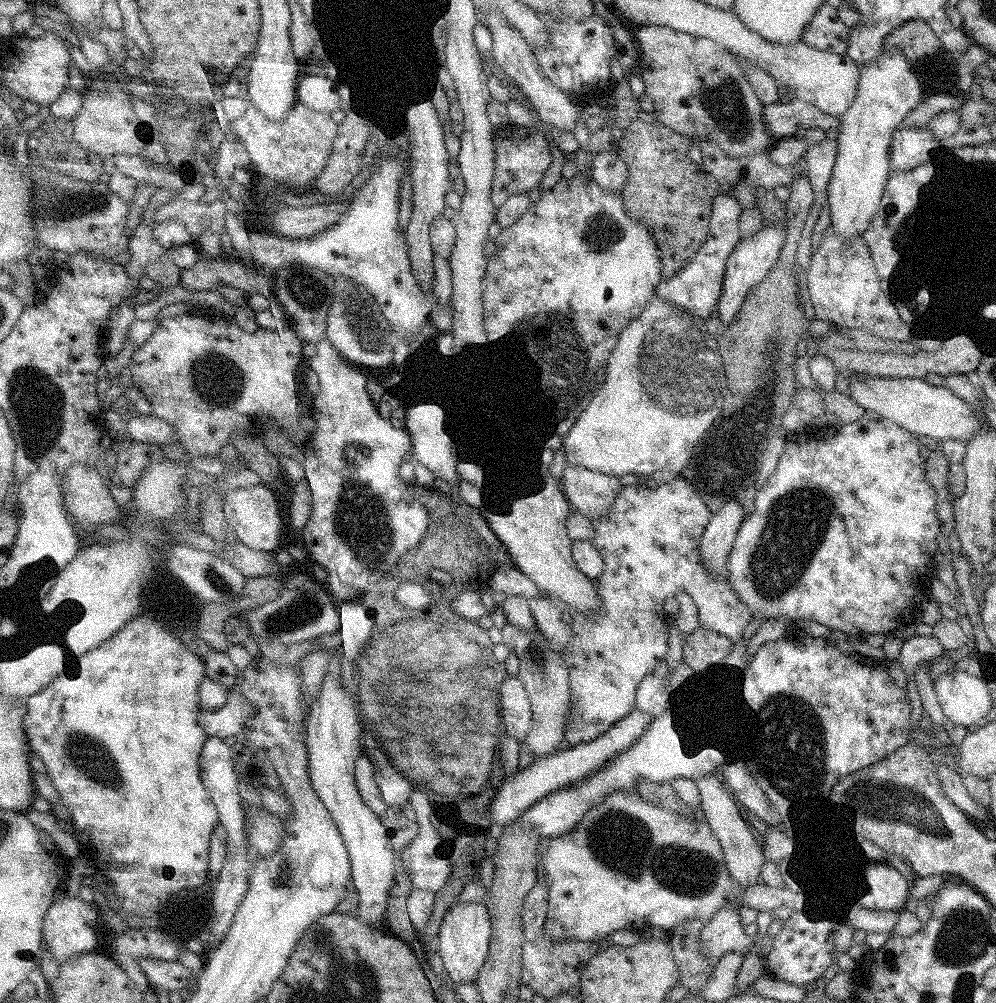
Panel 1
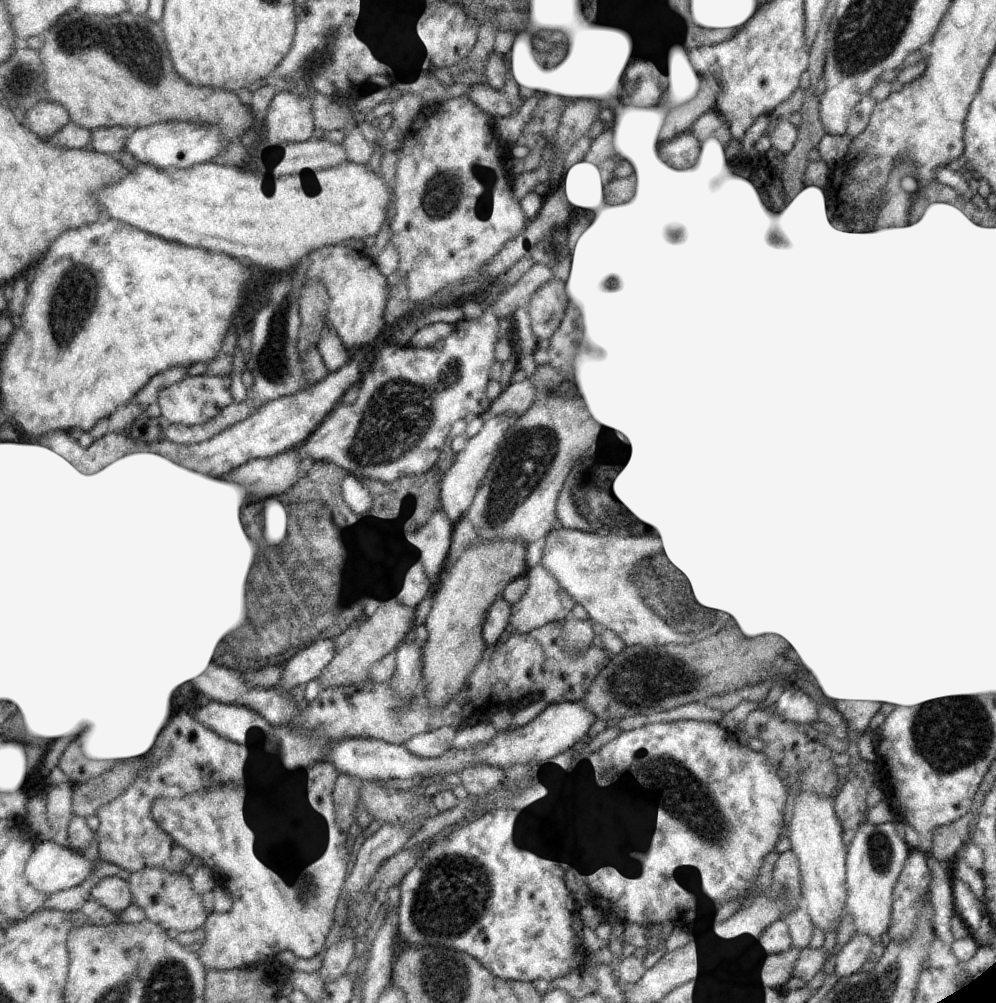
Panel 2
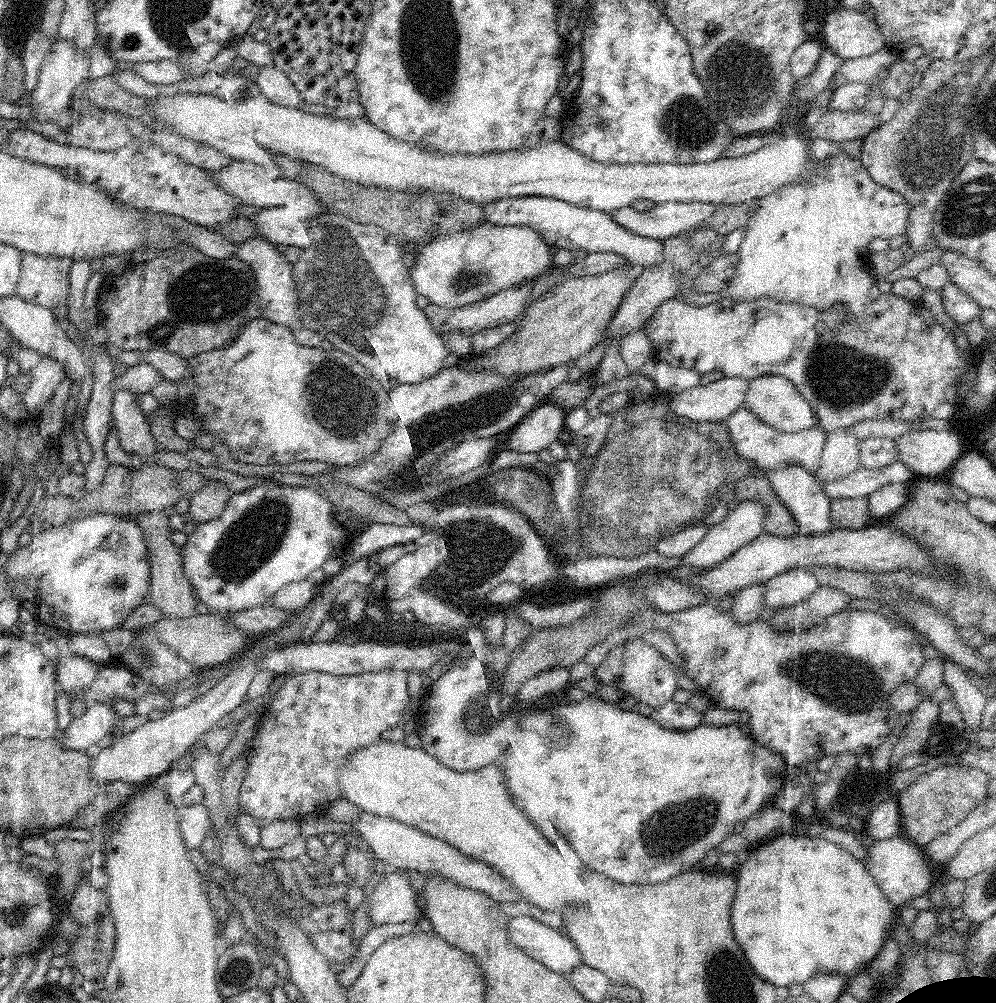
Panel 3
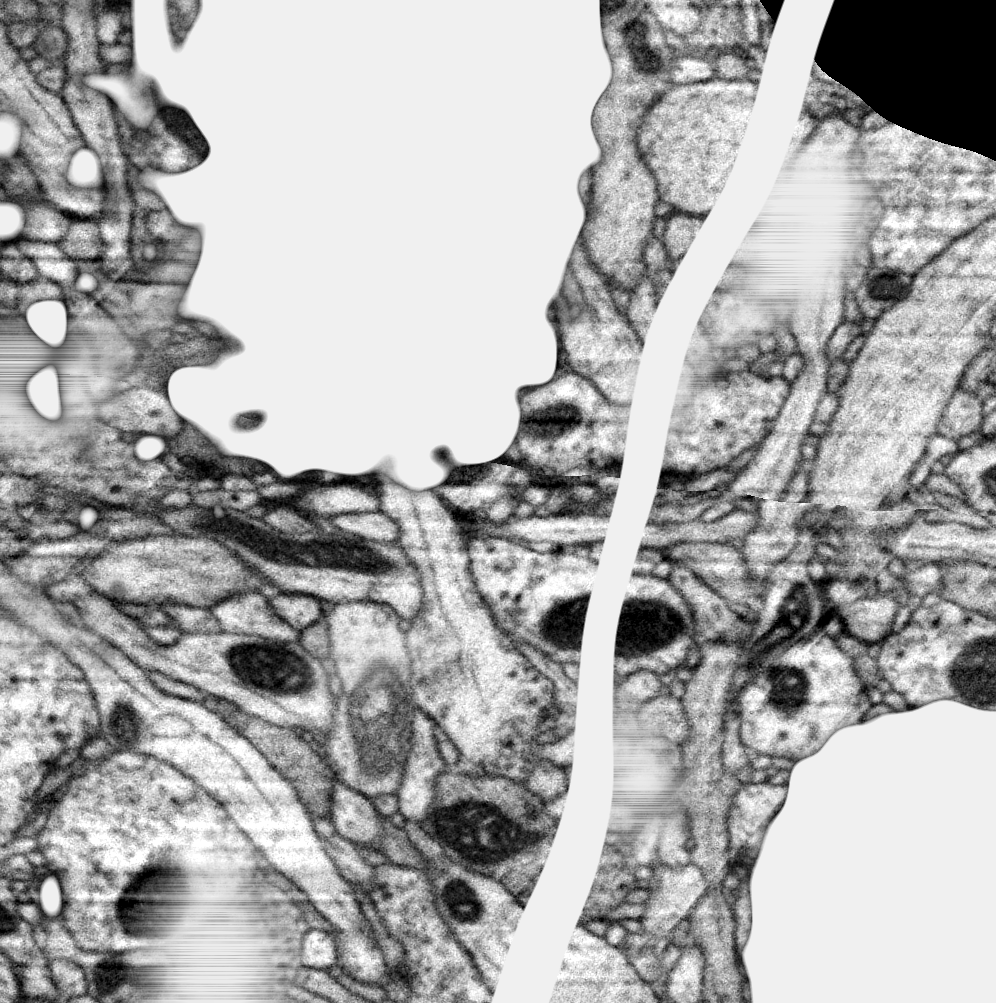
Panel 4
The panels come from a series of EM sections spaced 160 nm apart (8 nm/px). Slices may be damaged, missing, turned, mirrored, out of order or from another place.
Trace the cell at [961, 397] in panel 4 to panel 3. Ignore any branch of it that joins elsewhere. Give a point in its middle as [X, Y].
[87, 902]

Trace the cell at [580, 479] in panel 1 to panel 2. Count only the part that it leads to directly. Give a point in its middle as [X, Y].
[545, 603]

